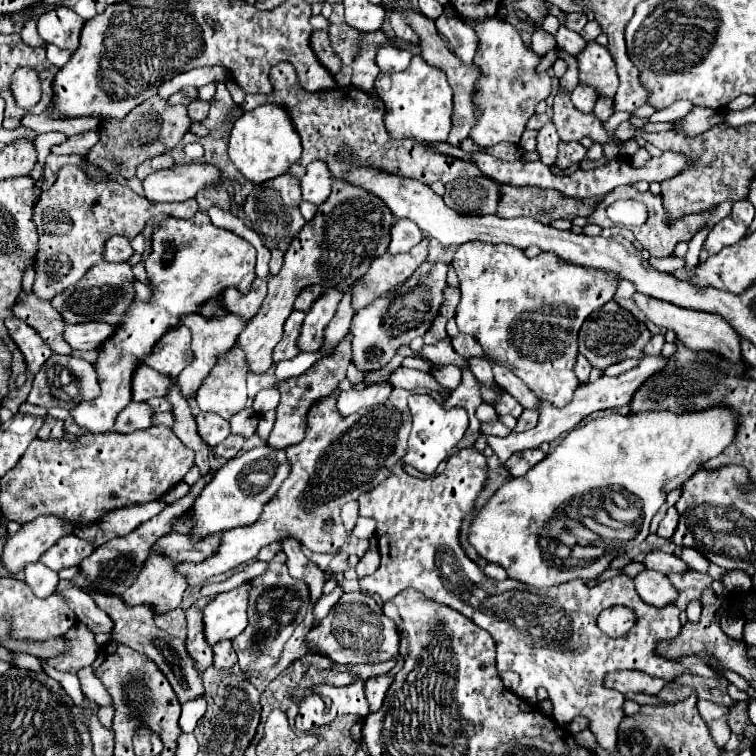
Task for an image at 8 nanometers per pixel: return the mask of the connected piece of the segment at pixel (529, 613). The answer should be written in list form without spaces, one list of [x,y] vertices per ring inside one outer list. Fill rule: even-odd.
[[[466,447],[450,455],[446,459],[444,471],[434,479],[416,479],[404,473],[400,463],[396,463],[388,479],[384,479],[378,487],[358,497],[360,515],[372,517],[378,523],[376,537],[378,537],[378,551],[382,559],[382,565],[374,575],[368,575],[358,581],[360,589],[370,595],[376,593],[380,595],[382,601],[388,601],[396,593],[408,587],[414,587],[426,597],[434,599],[436,603],[444,603],[456,609],[458,613],[474,621],[480,629],[486,629],[492,635],[496,643],[496,667],[500,673],[510,669],[520,675],[520,687],[516,689],[516,693],[522,699],[526,699],[528,703],[536,703],[536,689],[544,687],[554,705],[554,719],[558,725],[566,725],[568,719],[574,719],[576,715],[584,715],[590,719],[590,731],[596,735],[598,745],[608,751],[616,751],[616,729],[625,717],[622,711],[625,697],[618,691],[604,687],[602,679],[606,673],[621,669],[642,671],[652,677],[663,678],[666,682],[690,673],[688,669],[680,665],[678,657],[668,659],[668,657],[656,655],[658,643],[670,641],[680,633],[682,629],[680,619],[678,619],[680,609],[676,605],[668,605],[664,609],[644,605],[644,601],[638,597],[634,589],[634,581],[628,575],[606,579],[598,583],[596,587],[586,587],[582,581],[570,581],[570,585],[558,585],[558,587],[548,587],[540,591],[534,591],[528,585],[520,581],[512,581],[512,579],[506,579],[506,581],[488,579],[482,573],[482,569],[464,555],[458,543],[462,517],[472,511],[474,501],[484,483],[486,483],[486,459],[476,447]],[[614,605],[624,605],[632,609],[636,615],[634,627],[620,639],[612,639],[604,635],[596,625],[600,611],[614,607]],[[534,623],[536,623],[536,633],[538,633],[536,639],[528,633],[530,629],[528,625],[534,625]]]

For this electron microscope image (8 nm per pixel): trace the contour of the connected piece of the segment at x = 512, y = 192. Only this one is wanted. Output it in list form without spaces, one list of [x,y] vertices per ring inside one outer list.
[[[500,185],[500,201],[498,201],[498,209],[496,215],[498,217],[532,217],[544,225],[552,223],[554,219],[576,219],[578,215],[588,217],[596,211],[596,205],[602,201],[604,197],[586,197],[586,199],[576,199],[576,197],[566,197],[560,191],[554,189],[540,189],[540,187],[512,187],[512,185]]]

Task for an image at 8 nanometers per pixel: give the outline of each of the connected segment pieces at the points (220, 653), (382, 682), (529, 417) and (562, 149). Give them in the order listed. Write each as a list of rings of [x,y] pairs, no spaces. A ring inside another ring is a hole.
[[[222,641],[212,651],[214,651],[214,667],[218,667],[218,669],[230,669],[238,661],[238,657],[236,657],[230,641]]]
[[[380,675],[380,677],[368,679],[364,683],[364,687],[366,687],[366,701],[368,701],[370,711],[376,711],[382,705],[384,693],[388,691],[388,685],[390,683],[392,683],[392,677],[390,675]]]
[[[524,409],[522,415],[518,417],[518,425],[516,425],[516,431],[524,431],[524,429],[532,429],[538,421],[538,413],[532,411],[532,409]]]
[[[560,141],[558,143],[558,157],[556,157],[554,165],[560,169],[566,169],[571,165],[576,165],[578,161],[582,161],[584,155],[586,155],[586,149],[580,143],[576,143],[576,141],[572,141],[572,143]]]

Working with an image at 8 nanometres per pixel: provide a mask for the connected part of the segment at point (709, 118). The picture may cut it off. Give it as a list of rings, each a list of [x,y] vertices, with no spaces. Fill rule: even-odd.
[[[694,107],[688,117],[676,121],[676,131],[684,133],[688,137],[696,137],[708,129],[712,129],[714,125],[724,123],[726,113],[724,111],[716,111],[716,109],[706,109],[706,107]]]

